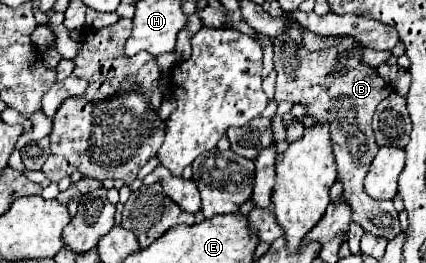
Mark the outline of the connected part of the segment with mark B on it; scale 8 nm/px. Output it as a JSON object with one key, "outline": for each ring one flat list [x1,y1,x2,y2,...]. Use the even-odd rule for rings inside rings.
{"outline":[[292,17,288,19,292,23,292,27,288,27,288,35,274,39,274,69,278,71,274,99,278,103,284,99,292,103,300,103,306,107,306,113,310,117,318,119,318,123,330,123,334,155,338,165,338,181,344,185,344,199,348,199,352,207,352,221,362,225,364,231,384,237,386,241,392,241,396,235,402,233,398,211,394,209,392,201,376,203,376,199,368,199,362,185,370,169,370,163,378,151,374,141,374,131,370,125,372,115,378,103,392,93,392,87,376,73,376,69,364,65,358,57,346,61,332,61,332,55,346,53,346,43,356,43,352,37,342,37,340,43,332,49,324,49,316,53,304,51,304,47,296,43,296,39,300,39,300,35,296,35,296,31,300,31,300,25],[338,63,348,67,346,75,330,77,332,67,336,67]]}

